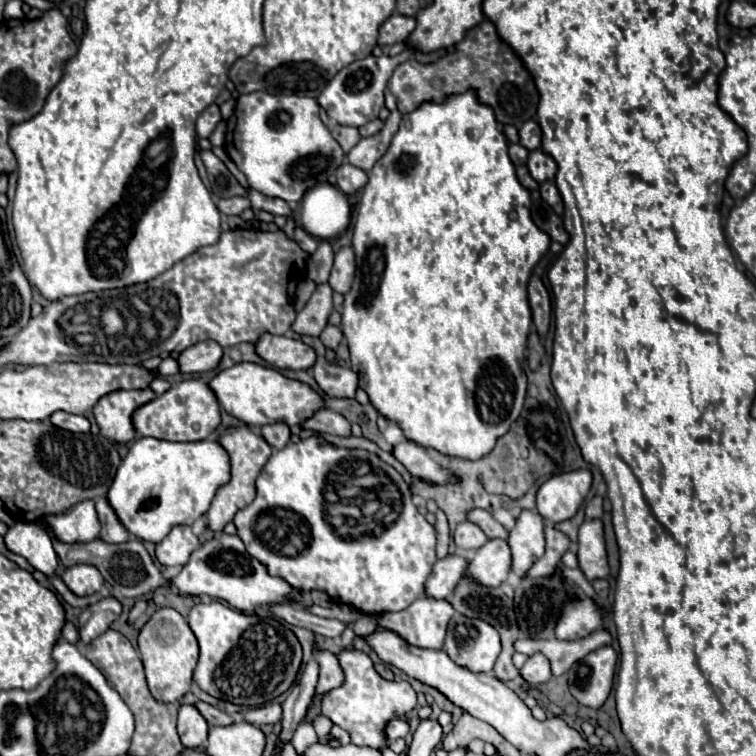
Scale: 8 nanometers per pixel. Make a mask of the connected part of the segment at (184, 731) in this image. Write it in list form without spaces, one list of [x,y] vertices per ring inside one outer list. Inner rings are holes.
[[[182,705],[178,711],[178,735],[184,747],[198,749],[204,747],[208,737],[208,723],[200,717],[194,705]]]

